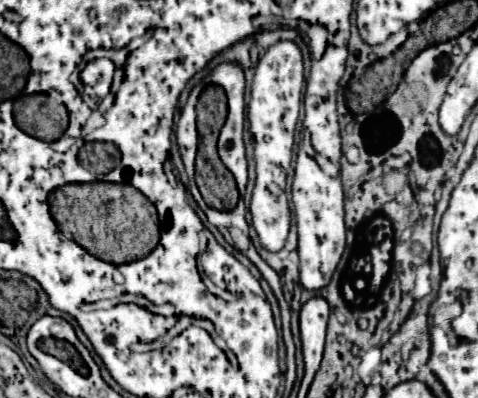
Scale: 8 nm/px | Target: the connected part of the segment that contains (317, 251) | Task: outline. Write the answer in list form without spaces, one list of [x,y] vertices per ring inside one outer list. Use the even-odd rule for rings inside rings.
[[[298,152],[292,182],[292,202],[298,229],[299,283],[306,290],[322,290],[328,286],[346,244],[344,228],[344,201],[340,178],[330,178],[322,172],[314,158]]]

